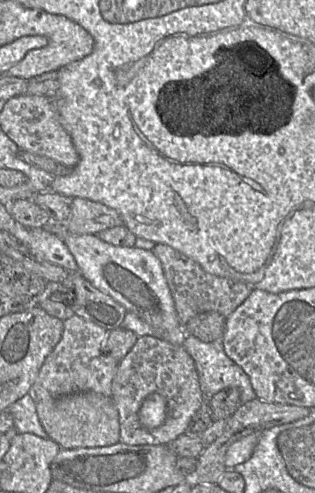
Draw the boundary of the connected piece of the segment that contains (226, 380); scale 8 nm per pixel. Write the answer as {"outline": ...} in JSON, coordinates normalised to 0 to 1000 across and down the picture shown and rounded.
{"outline":[[[590,680],[578,702],[616,730],[648,811],[730,785],[759,791],[765,822],[816,805],[790,763],[711,714],[705,688],[654,696]]]}

